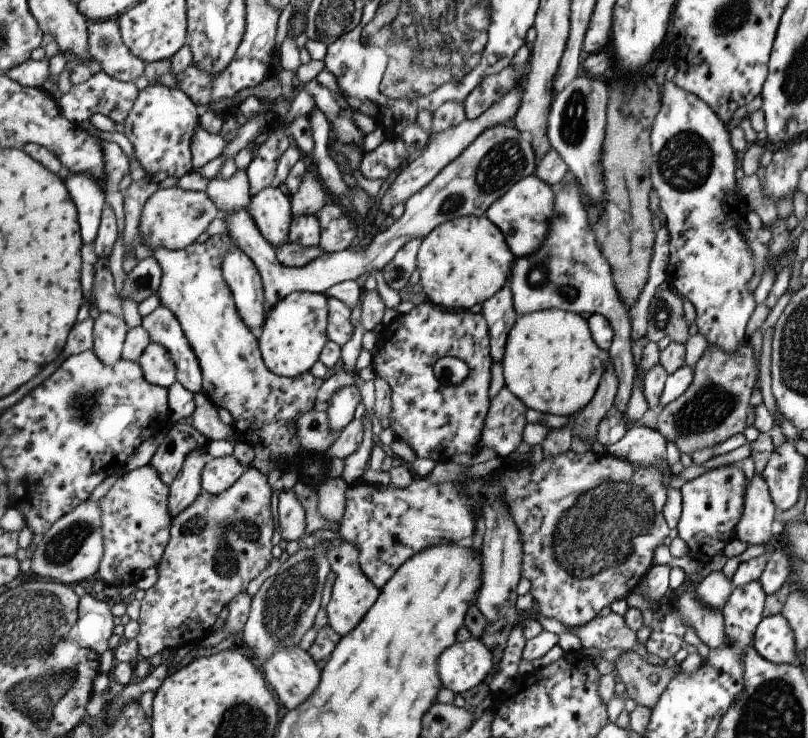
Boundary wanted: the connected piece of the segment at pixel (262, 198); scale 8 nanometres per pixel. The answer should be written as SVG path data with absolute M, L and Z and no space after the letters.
M266 187L247 206L262 236L275 248L289 242L293 218L290 194L282 187Z

